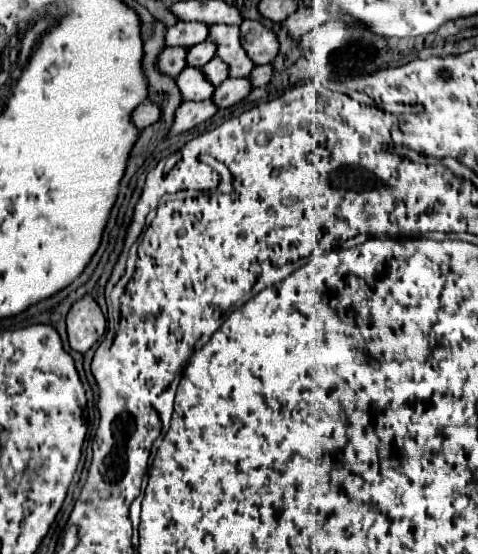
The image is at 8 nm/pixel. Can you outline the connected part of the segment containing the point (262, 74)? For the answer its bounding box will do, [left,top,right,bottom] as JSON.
[249,66,273,88]

